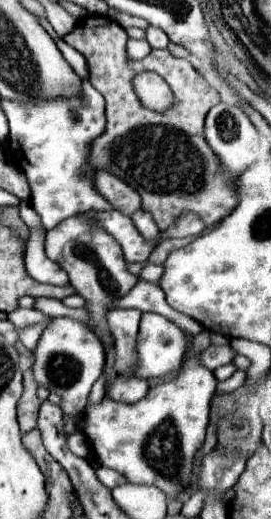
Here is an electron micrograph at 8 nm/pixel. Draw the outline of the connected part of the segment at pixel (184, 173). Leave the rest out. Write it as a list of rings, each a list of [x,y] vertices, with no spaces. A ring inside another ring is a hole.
[[[85,17],[63,39],[85,57],[89,81],[105,97],[107,125],[103,135],[91,143],[87,157],[91,173],[115,173],[121,181],[133,187],[143,199],[143,209],[153,213],[161,231],[185,211],[199,213],[207,227],[225,219],[237,205],[237,193],[223,177],[215,153],[203,143],[203,119],[209,109],[219,103],[219,93],[187,59],[177,59],[167,49],[153,49],[143,61],[131,61],[127,57],[129,37],[125,29],[107,17]],[[145,71],[161,75],[175,95],[173,105],[163,113],[145,108],[135,94],[133,77]]]

